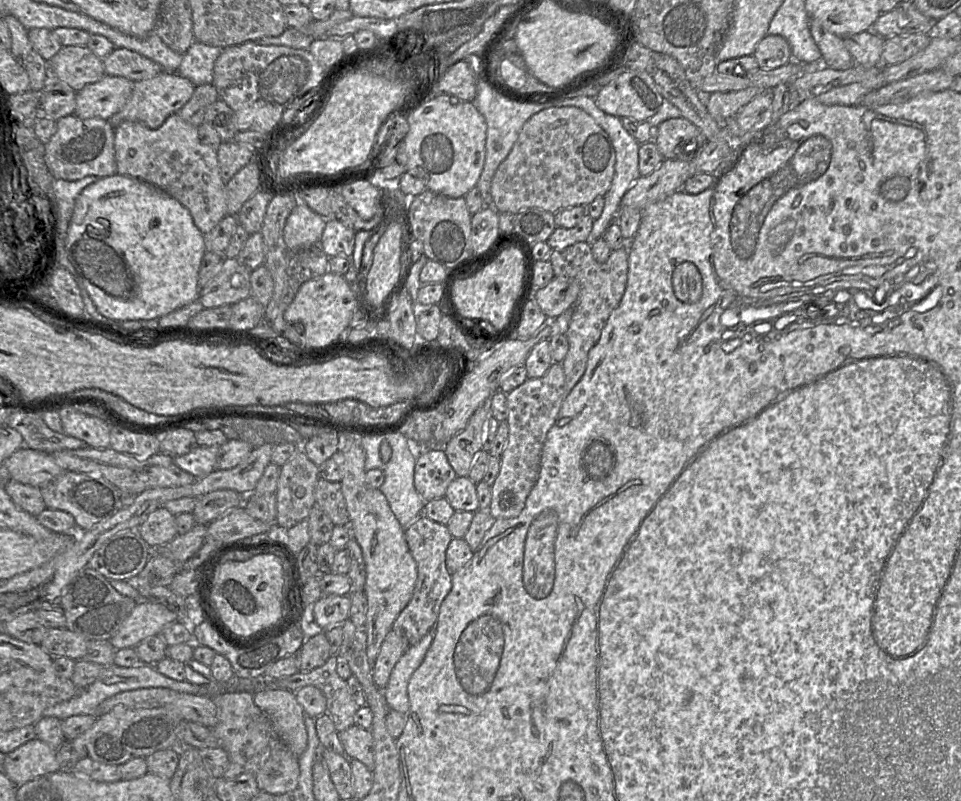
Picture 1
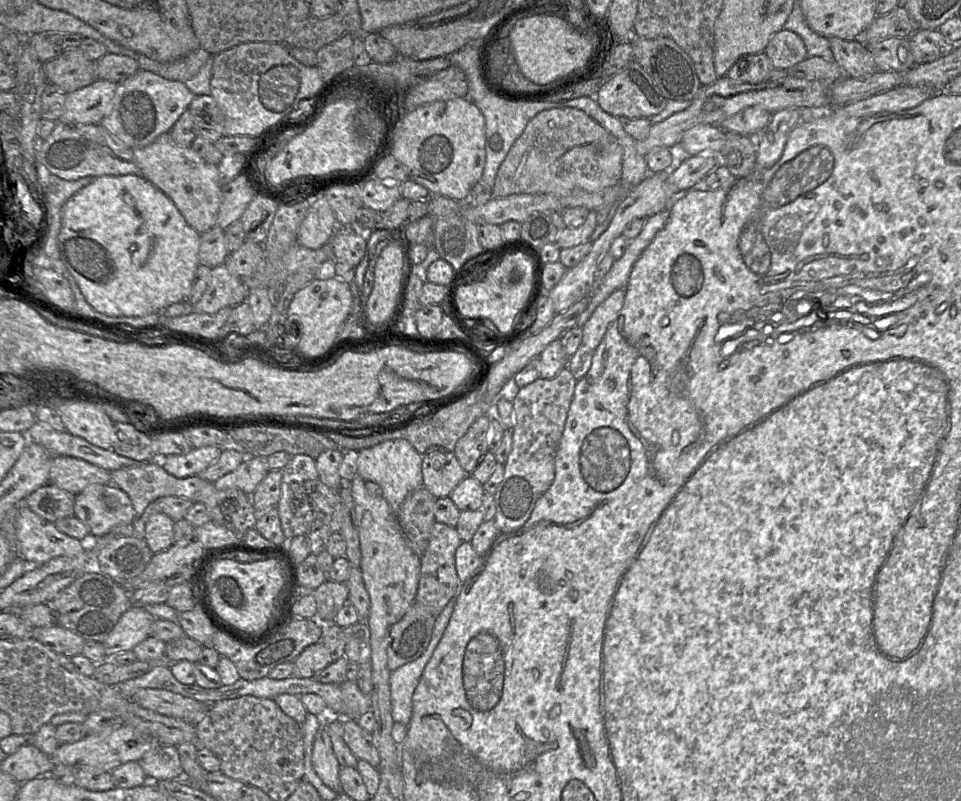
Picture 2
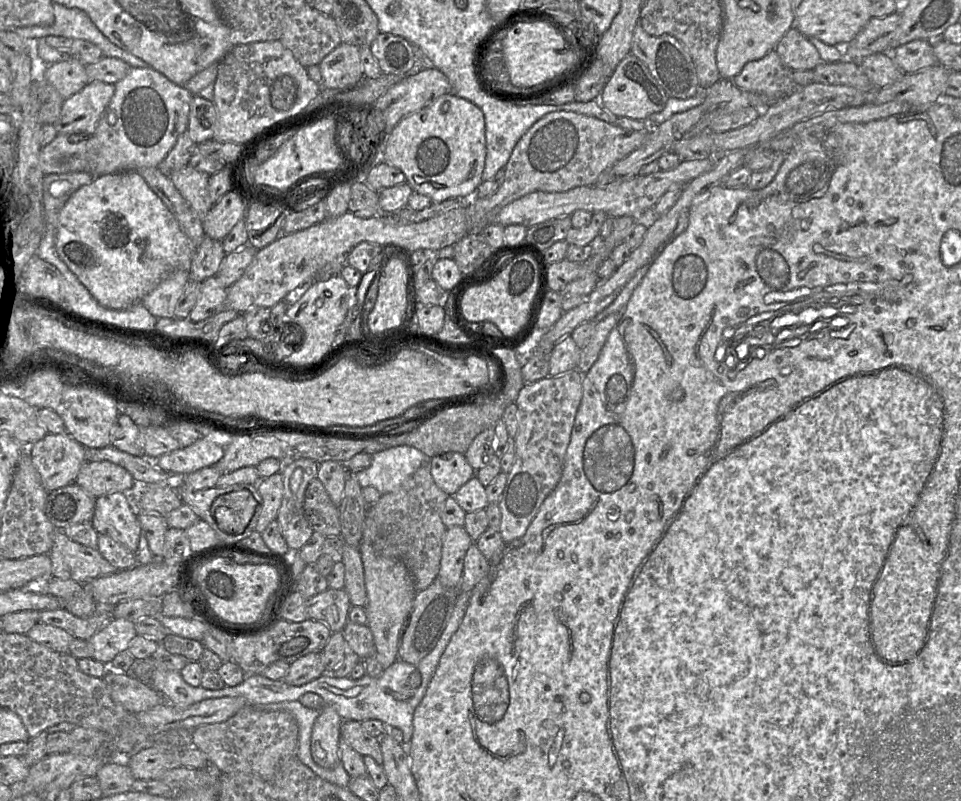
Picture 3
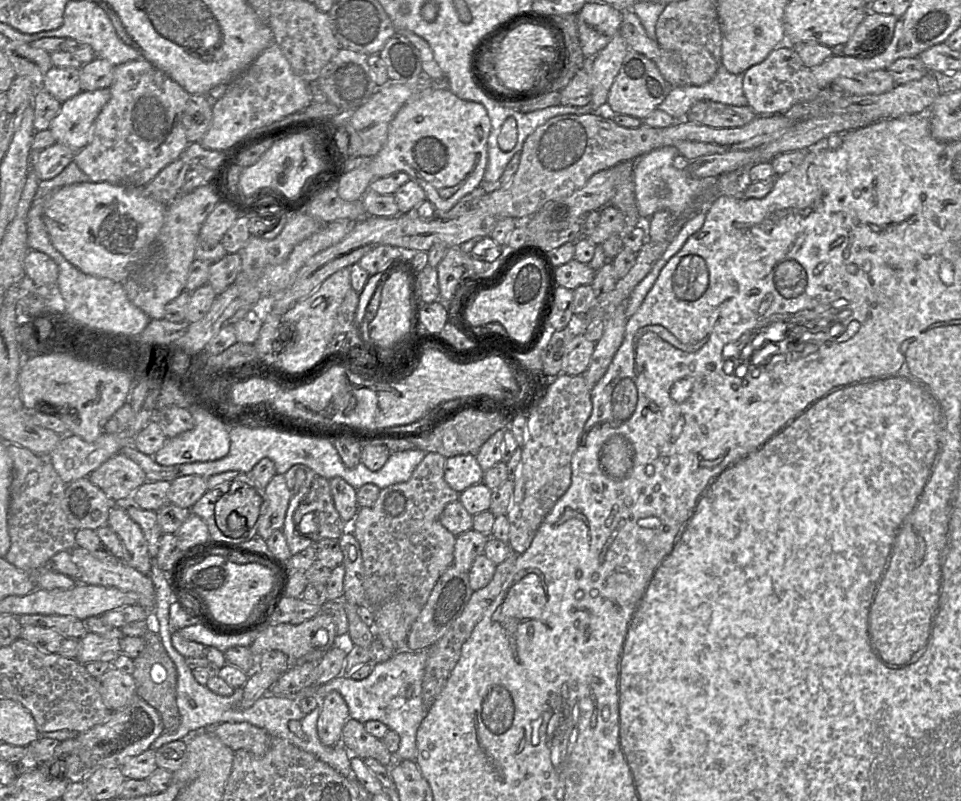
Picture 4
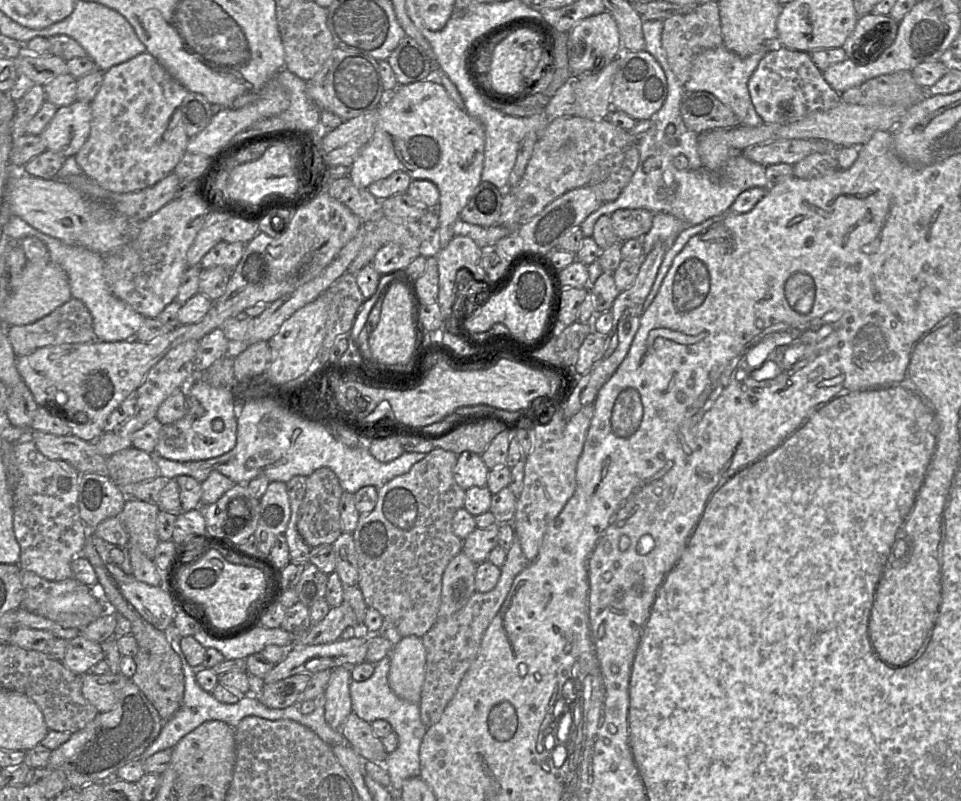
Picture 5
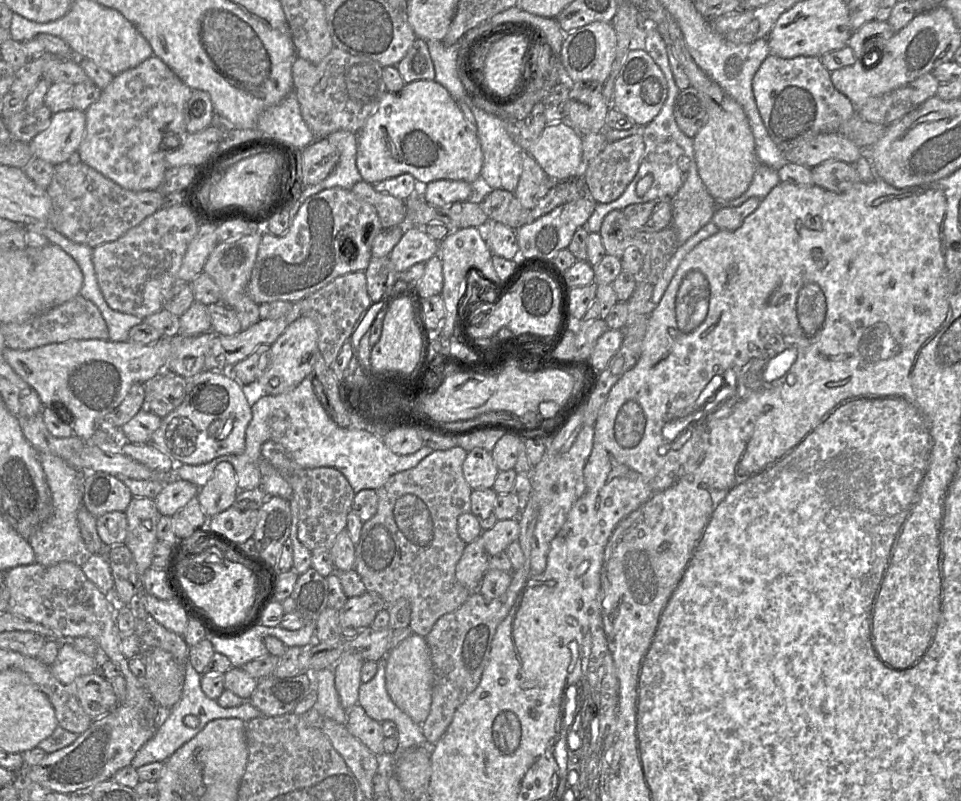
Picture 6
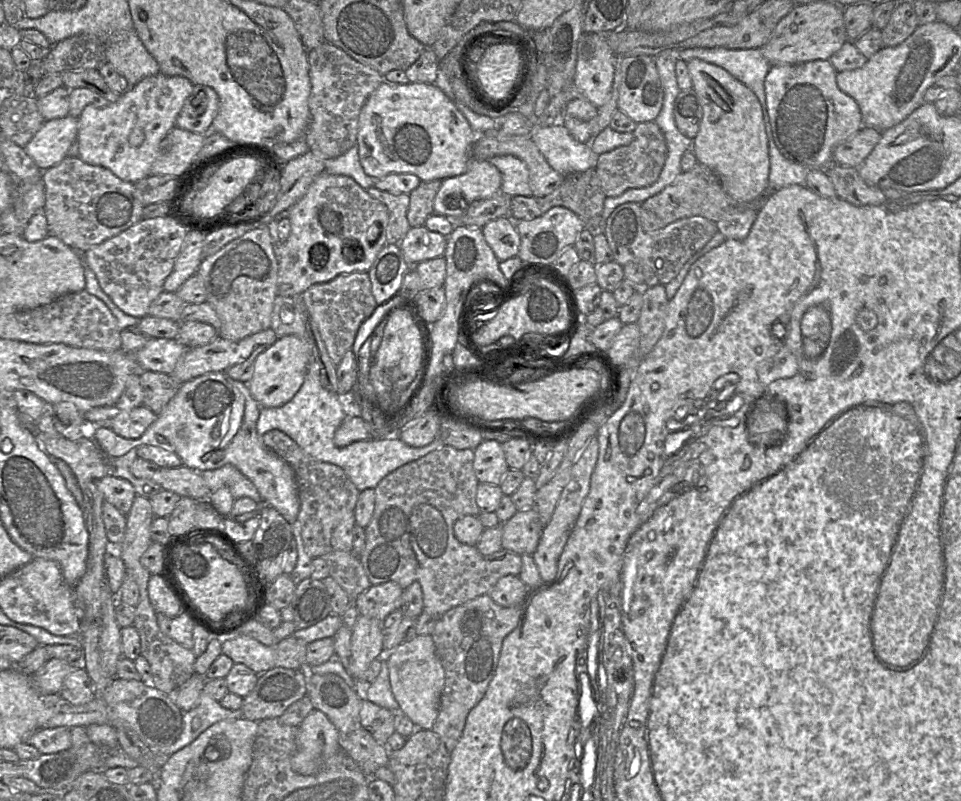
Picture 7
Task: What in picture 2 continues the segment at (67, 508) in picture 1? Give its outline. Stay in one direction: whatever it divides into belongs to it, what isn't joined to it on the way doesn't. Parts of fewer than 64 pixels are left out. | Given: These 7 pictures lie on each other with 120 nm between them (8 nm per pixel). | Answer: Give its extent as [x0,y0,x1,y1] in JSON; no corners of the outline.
[73,483,136,537]

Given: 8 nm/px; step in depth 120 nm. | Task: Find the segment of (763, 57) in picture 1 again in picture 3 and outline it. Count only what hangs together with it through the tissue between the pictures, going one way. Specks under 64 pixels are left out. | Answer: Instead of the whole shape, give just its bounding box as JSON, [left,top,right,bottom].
[774,26,822,71]

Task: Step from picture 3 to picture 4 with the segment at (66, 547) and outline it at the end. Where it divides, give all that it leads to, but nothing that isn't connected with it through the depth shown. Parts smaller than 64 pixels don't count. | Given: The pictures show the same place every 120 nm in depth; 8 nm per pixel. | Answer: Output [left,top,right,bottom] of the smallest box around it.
[71,547,155,618]

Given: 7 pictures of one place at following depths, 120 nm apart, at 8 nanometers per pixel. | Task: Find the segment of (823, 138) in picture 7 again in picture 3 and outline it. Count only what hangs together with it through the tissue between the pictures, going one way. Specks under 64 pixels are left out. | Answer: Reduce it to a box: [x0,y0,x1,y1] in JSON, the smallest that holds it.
[732,50,798,103]

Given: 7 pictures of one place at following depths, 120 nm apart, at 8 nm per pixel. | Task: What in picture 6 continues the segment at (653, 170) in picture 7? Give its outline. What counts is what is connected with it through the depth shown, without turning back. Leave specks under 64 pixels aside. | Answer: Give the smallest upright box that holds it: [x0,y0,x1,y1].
[584,133,645,203]

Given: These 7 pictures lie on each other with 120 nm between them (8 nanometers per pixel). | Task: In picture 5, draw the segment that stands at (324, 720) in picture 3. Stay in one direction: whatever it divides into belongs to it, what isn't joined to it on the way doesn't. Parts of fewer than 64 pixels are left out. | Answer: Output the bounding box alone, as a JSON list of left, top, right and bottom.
[324,666,352,730]

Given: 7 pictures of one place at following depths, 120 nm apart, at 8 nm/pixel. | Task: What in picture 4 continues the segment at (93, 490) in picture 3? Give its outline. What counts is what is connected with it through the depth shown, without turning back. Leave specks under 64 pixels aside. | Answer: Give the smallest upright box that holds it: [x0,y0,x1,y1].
[88,453,147,503]

